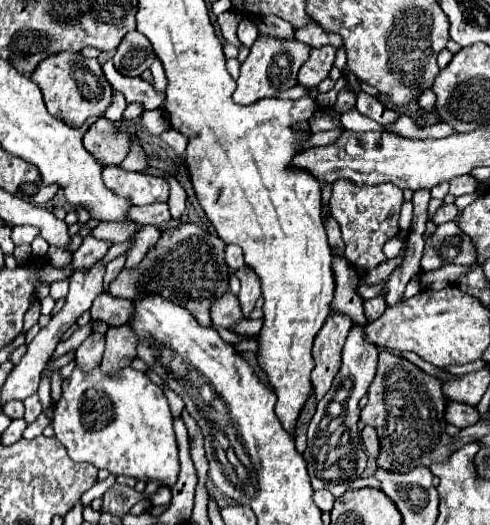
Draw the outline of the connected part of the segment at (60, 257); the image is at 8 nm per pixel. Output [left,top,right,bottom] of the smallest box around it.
[45,246,72,268]

